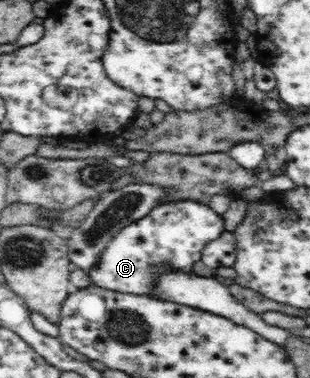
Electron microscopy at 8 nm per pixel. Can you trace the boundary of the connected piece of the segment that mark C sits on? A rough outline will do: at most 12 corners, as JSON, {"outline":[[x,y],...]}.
{"outline":[[192,200],[118,230],[91,284],[151,296],[156,266],[192,272],[224,218]]}

